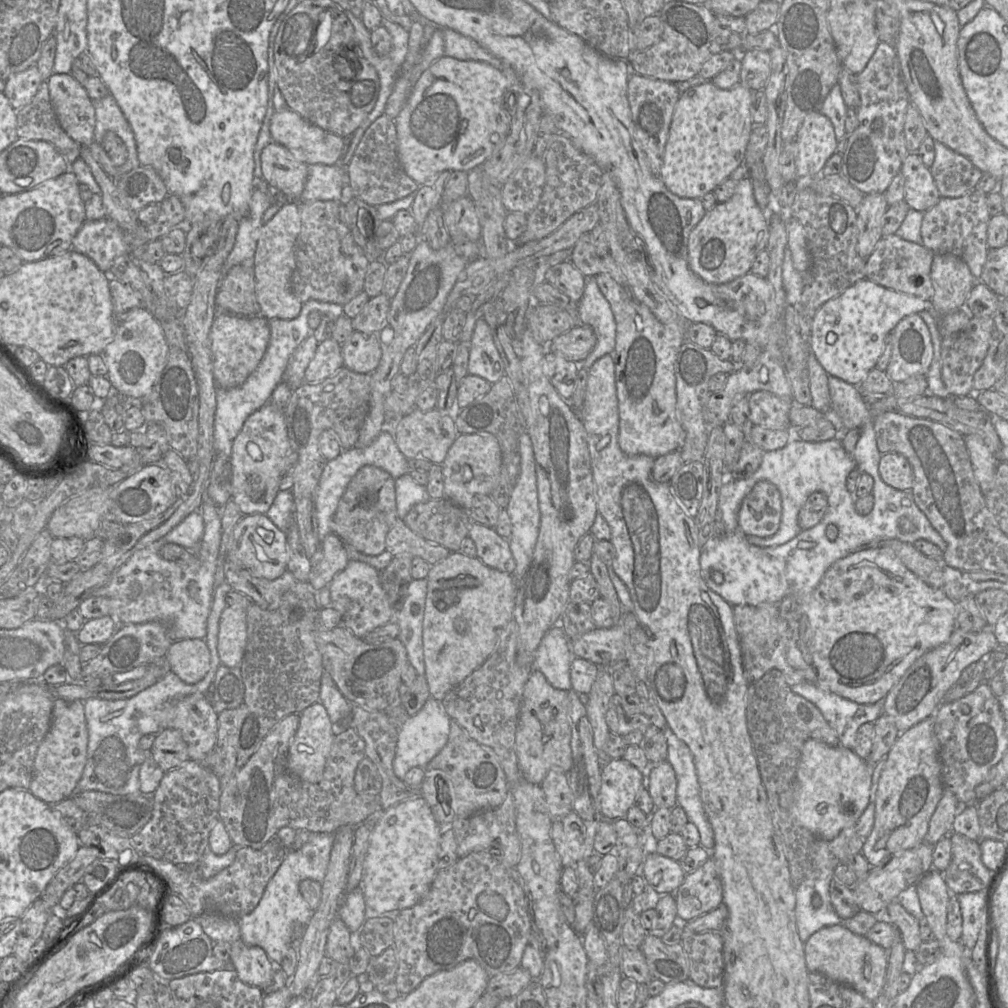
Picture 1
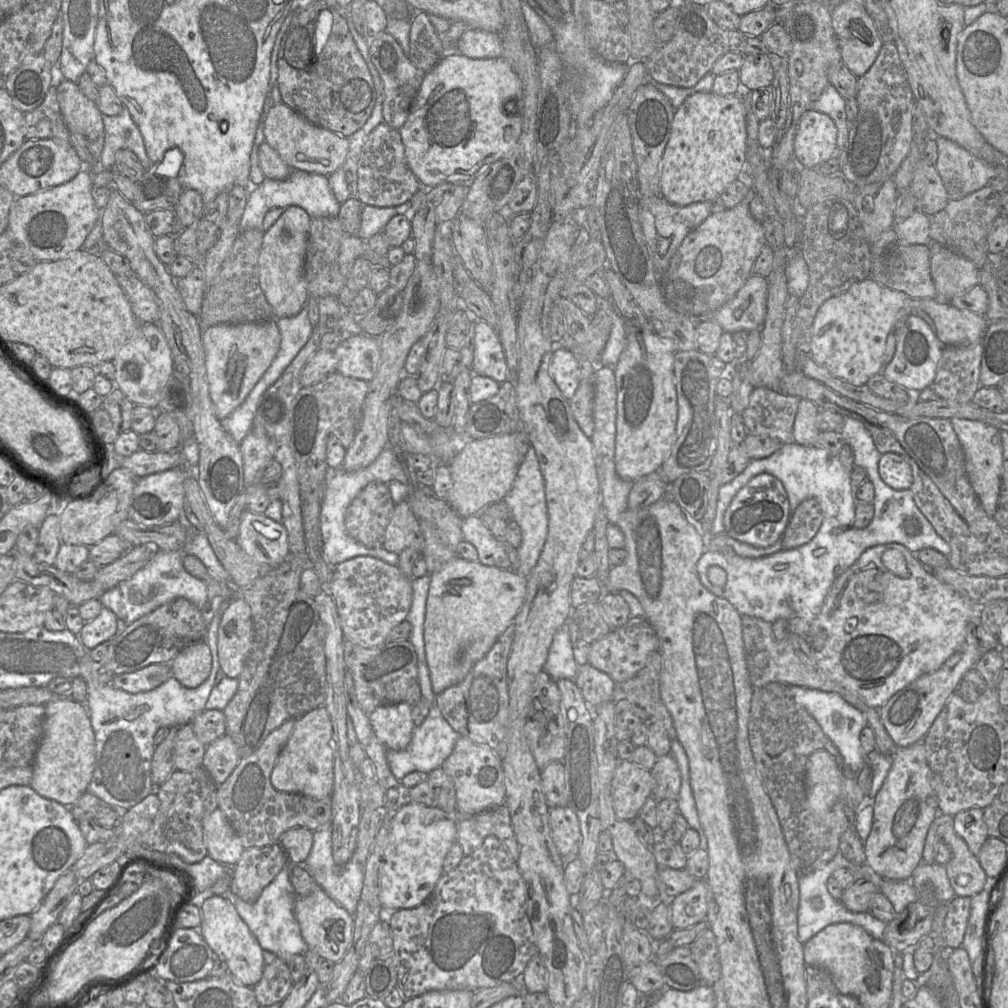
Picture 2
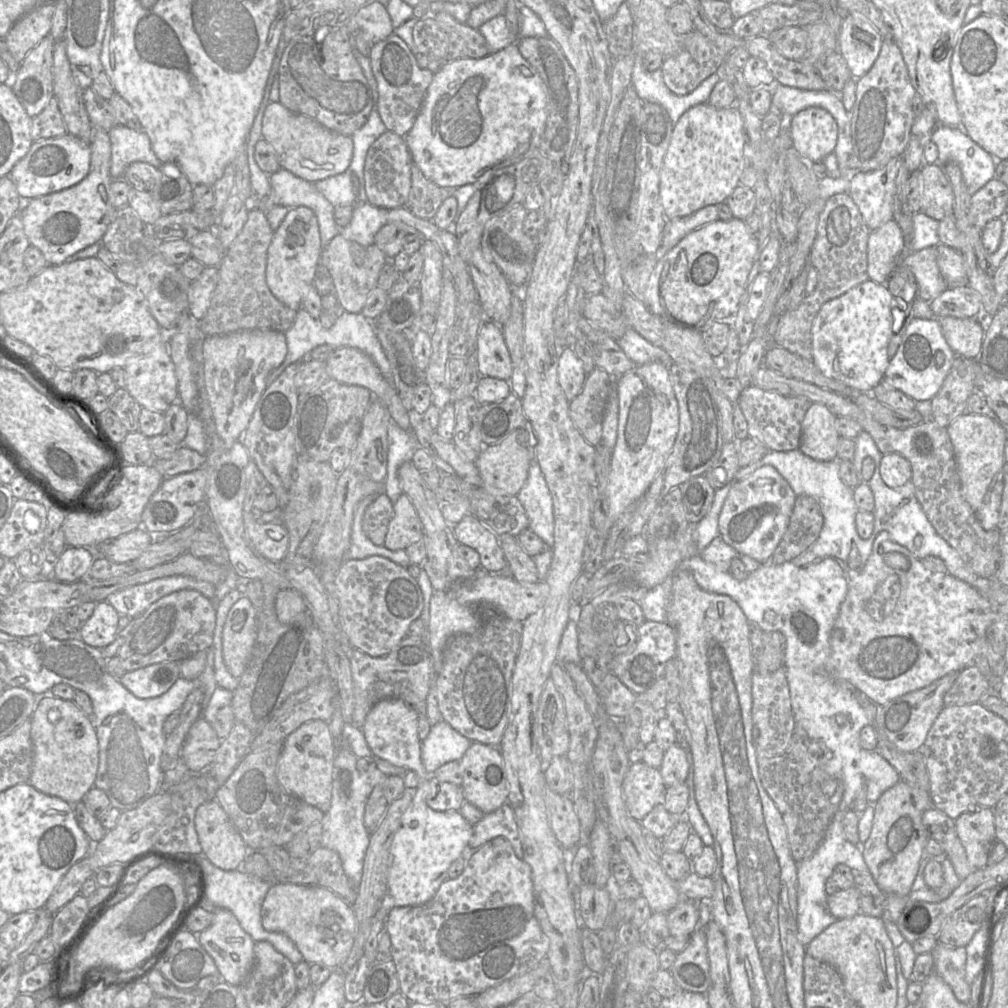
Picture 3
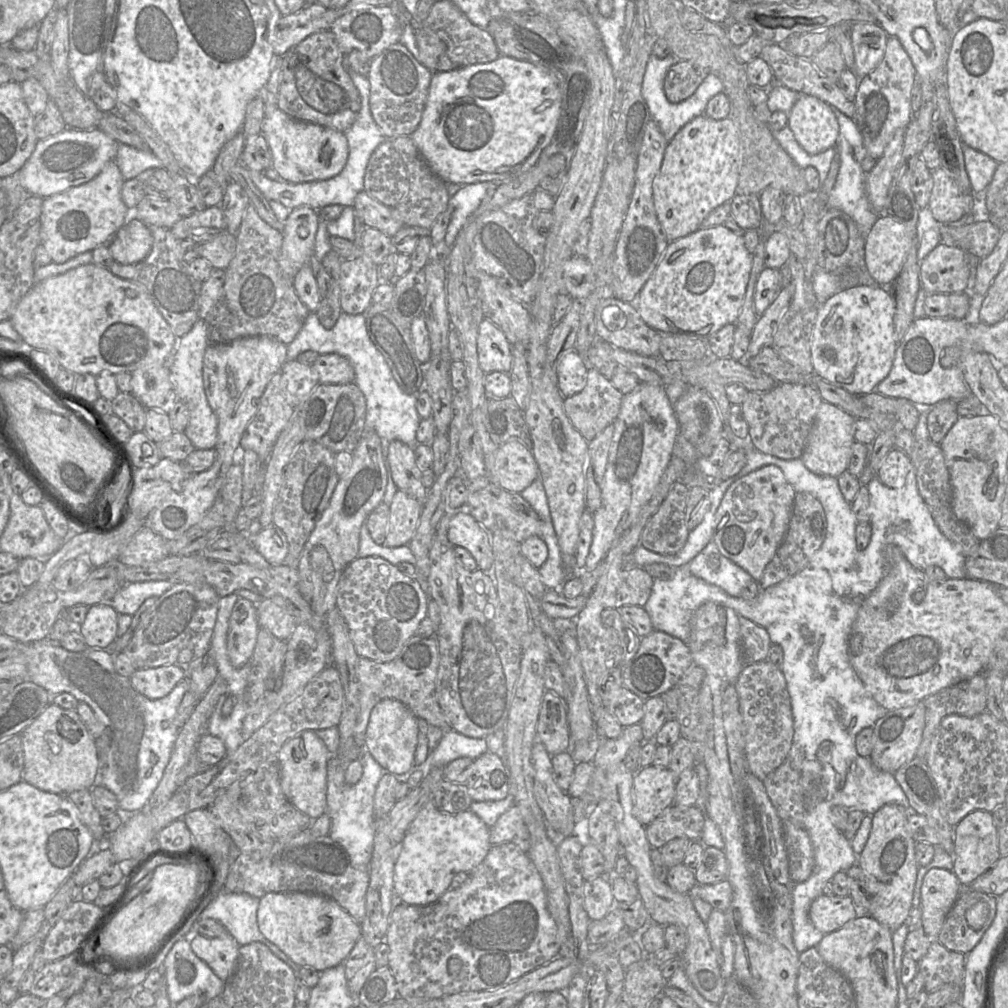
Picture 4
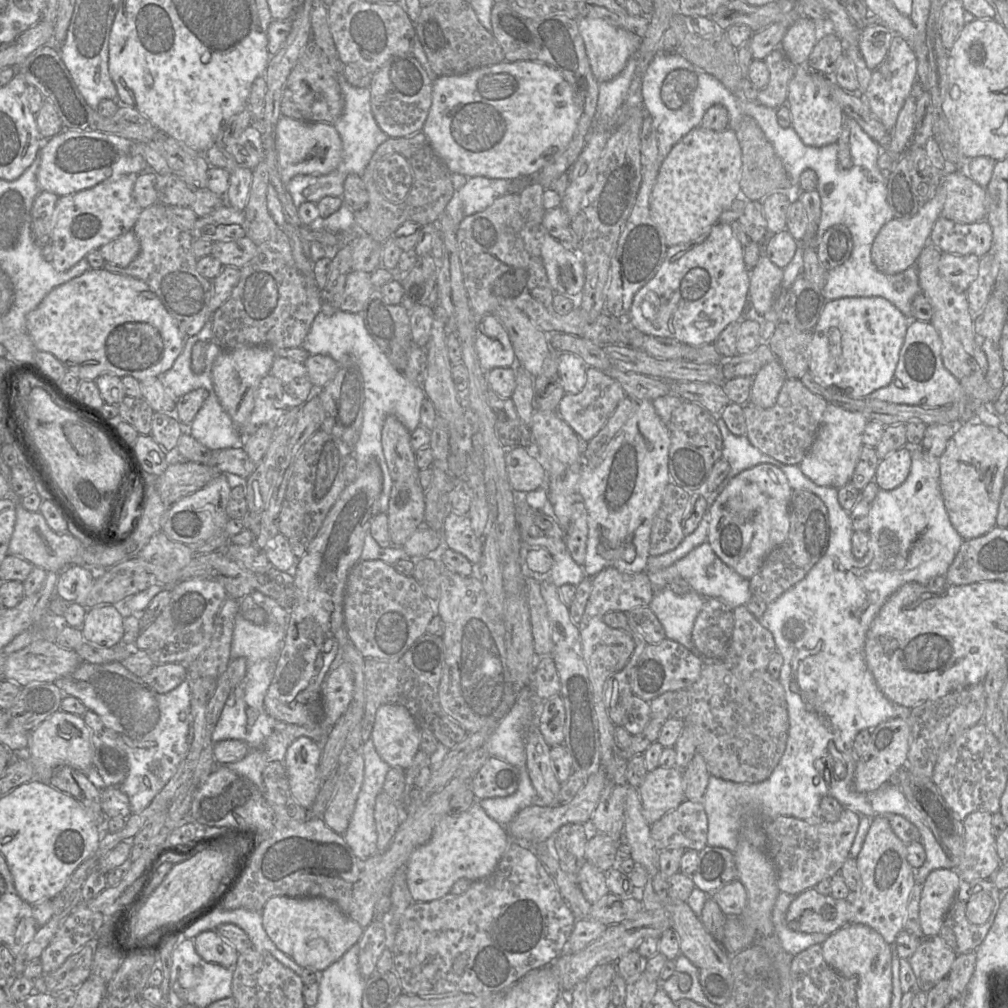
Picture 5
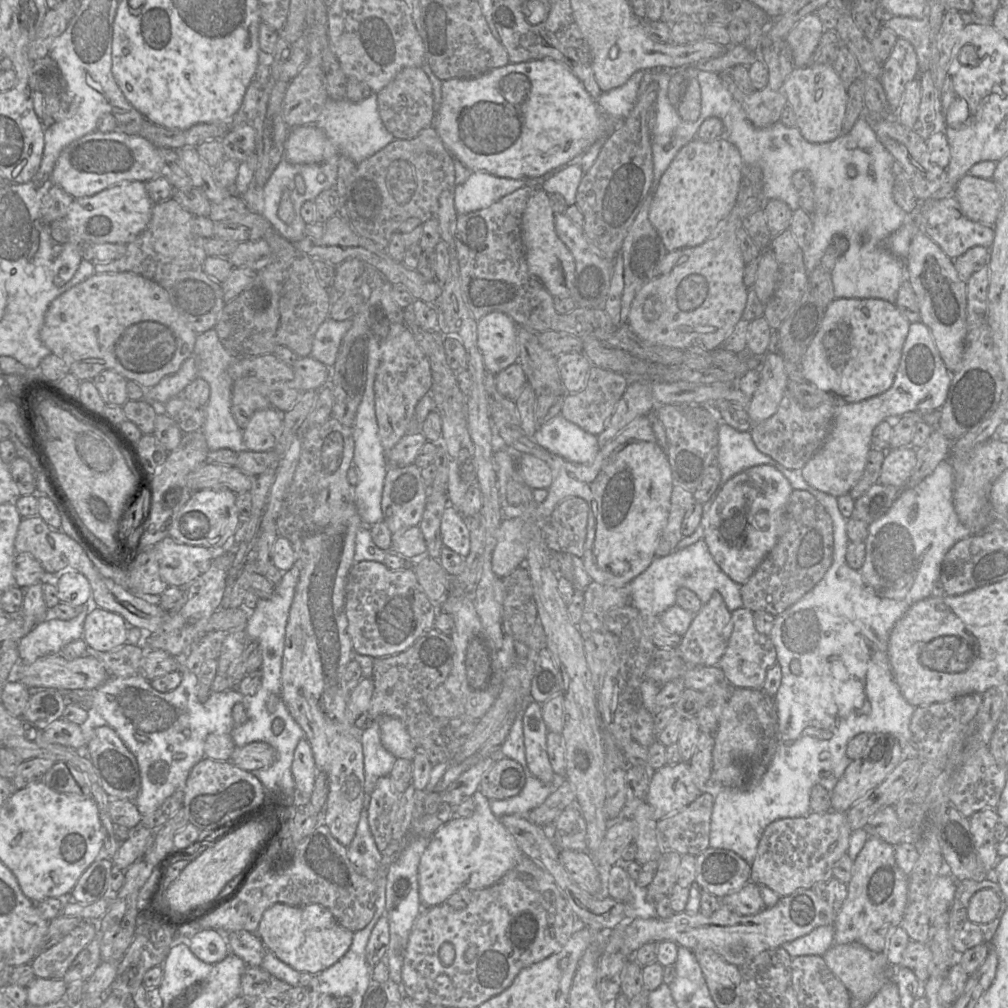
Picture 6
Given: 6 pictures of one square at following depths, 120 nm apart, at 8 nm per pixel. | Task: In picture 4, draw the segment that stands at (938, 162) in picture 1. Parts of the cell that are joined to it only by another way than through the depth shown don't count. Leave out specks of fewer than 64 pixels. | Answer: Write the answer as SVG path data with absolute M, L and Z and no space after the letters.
M963 143L965 168L972 192L980 196L990 185L998 163L988 155Z

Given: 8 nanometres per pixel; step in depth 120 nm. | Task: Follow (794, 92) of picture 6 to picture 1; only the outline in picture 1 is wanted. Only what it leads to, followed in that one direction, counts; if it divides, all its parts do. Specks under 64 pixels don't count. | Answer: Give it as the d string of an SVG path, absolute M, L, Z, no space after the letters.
M819 111L805 117L795 141L798 145L798 177L820 175L827 160L836 152L838 144L832 122Z

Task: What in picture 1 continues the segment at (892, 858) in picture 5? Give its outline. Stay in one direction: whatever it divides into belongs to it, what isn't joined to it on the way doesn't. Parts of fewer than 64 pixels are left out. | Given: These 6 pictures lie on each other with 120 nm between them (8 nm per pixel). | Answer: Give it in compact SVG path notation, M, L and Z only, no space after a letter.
M930 716L907 731L900 733L886 755L875 798L875 820L871 833L864 840L861 853L875 867L898 851L914 848L925 841L929 822L943 794L939 743L934 734L934 716Z

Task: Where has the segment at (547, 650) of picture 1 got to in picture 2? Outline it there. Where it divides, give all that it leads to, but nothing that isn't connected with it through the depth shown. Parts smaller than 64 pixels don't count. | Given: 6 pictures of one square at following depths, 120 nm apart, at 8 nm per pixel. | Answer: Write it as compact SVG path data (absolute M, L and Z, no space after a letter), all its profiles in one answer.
M565 624L553 637L543 671L554 681L574 679L577 666L573 655L570 634Z

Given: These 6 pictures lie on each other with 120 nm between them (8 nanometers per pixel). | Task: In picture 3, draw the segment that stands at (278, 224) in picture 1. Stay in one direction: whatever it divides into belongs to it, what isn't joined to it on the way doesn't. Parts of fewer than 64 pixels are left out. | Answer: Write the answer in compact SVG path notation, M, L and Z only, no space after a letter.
M306 206L290 208L273 234L266 266L266 282L270 291L289 308L298 310L313 286L321 251L319 224L313 210Z

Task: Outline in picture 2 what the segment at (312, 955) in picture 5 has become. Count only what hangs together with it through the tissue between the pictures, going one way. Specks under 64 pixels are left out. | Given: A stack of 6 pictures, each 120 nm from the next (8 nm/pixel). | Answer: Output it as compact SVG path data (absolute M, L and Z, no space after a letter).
M320 886L308 896L296 898L294 914L308 950L316 952L321 958L333 963L342 959L353 936L354 917L352 915L331 899Z

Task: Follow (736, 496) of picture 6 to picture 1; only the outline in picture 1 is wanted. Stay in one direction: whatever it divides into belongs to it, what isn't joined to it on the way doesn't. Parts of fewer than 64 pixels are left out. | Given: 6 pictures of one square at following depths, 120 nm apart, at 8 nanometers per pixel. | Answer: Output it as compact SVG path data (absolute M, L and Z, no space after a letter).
M761 480L743 499L738 511L738 530L745 535L773 536L780 526L782 501L778 488Z

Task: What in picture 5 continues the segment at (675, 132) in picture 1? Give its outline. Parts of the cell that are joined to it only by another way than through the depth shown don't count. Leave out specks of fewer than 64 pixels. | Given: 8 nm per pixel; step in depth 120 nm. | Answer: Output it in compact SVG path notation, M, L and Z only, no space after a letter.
M699 126L685 135L662 162L650 197L651 218L662 231L667 247L693 241L708 232L734 200L741 197L742 149L730 127L712 131Z

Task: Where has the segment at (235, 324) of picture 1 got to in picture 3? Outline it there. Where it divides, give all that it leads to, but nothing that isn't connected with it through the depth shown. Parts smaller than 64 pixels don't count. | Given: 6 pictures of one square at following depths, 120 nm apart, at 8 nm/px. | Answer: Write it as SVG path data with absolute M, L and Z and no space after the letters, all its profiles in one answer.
M268 329L243 330L226 335L206 336L202 344L204 382L216 431L225 447L241 440L256 405L266 389L268 375L287 354L285 334Z

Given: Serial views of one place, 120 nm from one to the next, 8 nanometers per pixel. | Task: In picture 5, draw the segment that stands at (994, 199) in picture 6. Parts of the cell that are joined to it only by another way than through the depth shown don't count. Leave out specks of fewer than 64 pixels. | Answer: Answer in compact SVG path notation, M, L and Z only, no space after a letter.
M965 170L943 171L940 187L945 191L941 216L960 223L975 223L986 219L986 188L977 184Z

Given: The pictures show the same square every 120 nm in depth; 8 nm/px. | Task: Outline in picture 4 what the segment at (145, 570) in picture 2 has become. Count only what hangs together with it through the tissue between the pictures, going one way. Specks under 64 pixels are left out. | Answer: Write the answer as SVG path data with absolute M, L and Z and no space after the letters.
M146 581L123 584L111 600L118 614L133 616L150 597L160 597L174 586L170 581Z

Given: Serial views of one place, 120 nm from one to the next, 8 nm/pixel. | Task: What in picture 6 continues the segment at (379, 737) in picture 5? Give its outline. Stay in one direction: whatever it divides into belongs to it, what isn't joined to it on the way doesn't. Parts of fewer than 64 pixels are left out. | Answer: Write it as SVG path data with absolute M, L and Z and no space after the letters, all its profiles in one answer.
M381 716L378 720L383 746L397 759L404 758L413 762L417 746L403 722L392 716Z

